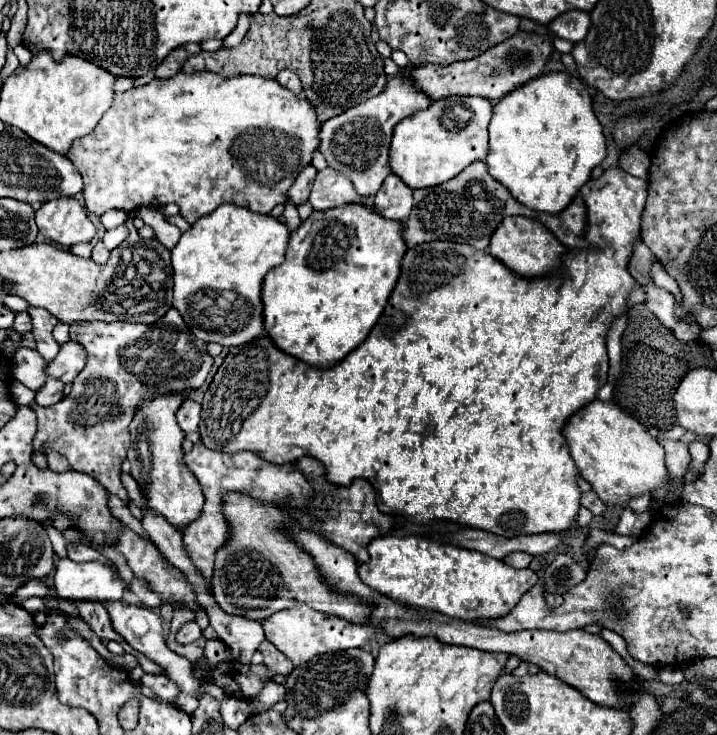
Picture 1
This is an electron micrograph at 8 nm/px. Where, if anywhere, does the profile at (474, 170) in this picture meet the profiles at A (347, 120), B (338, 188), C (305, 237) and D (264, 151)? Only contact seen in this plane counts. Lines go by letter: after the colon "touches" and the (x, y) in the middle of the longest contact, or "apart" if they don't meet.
A: apart
B: apart
C: touches (402, 236)
D: apart

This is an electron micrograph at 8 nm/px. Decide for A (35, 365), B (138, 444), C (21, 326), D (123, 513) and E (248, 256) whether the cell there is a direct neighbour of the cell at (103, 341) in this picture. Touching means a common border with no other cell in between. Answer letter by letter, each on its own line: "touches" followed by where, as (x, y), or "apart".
A: apart
B: touches (141, 405)
C: apart
D: touches (117, 496)
E: touches (188, 326)

